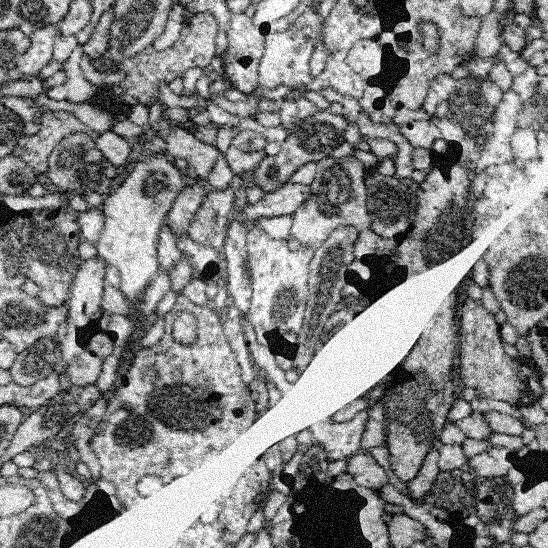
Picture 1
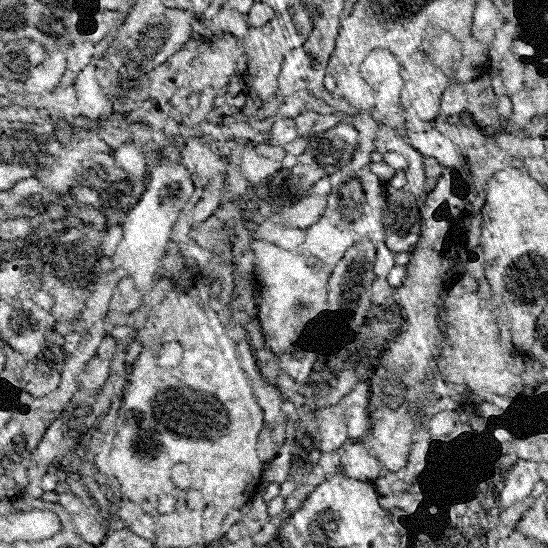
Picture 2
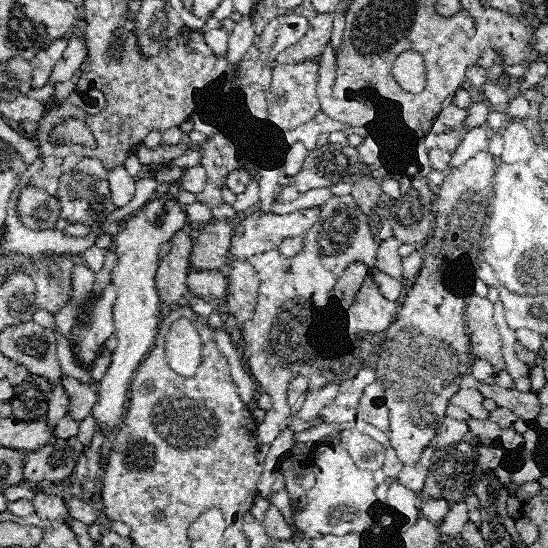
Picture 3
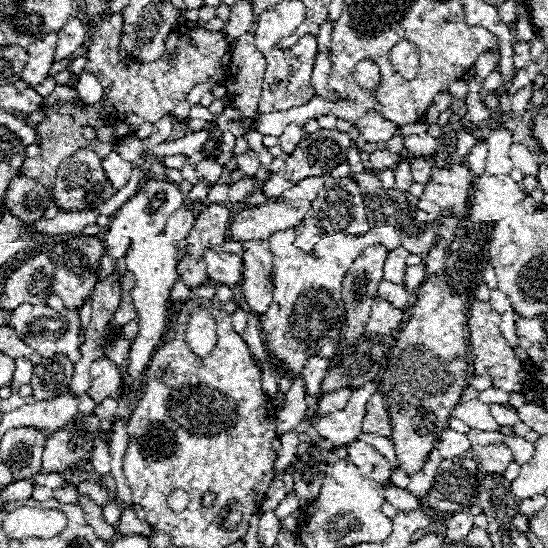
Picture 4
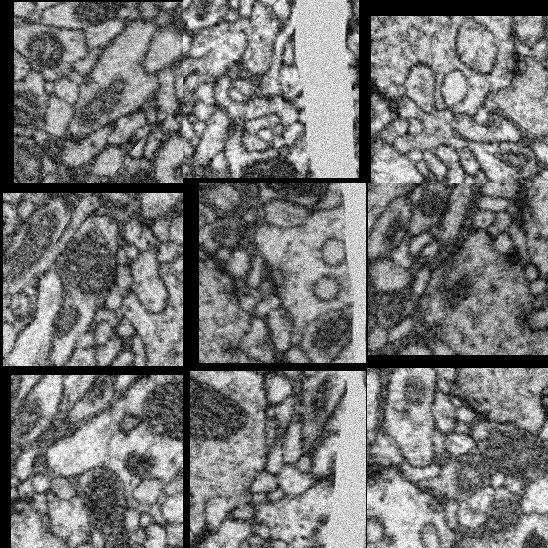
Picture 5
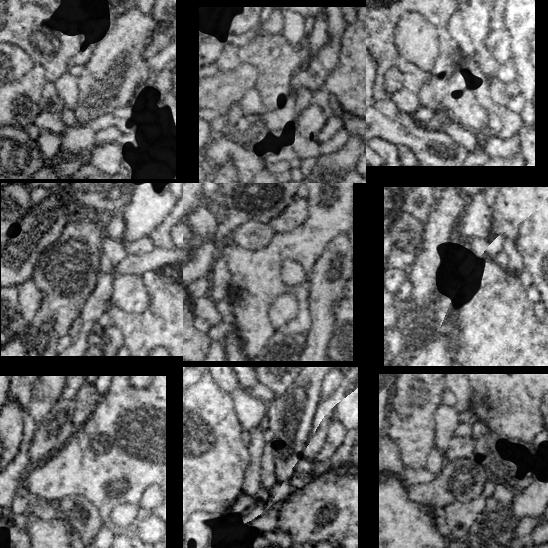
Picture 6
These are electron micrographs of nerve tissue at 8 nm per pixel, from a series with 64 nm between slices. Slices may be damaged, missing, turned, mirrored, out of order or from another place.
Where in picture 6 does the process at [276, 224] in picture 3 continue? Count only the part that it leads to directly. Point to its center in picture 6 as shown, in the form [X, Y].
[296, 212]

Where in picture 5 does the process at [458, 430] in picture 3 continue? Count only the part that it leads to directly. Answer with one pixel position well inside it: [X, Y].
[460, 444]

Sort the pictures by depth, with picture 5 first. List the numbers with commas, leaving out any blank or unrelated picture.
5, 6, 2, 1, 4, 3

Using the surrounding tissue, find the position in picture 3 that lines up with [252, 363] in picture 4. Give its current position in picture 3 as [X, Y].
[234, 377]

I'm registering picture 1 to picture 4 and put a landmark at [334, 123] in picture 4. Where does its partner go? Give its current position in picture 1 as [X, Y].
[332, 108]

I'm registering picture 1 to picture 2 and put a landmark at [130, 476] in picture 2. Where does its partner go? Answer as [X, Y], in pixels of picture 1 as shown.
[112, 459]

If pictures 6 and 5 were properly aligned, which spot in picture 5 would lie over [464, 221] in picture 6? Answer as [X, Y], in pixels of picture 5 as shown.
[492, 183]

